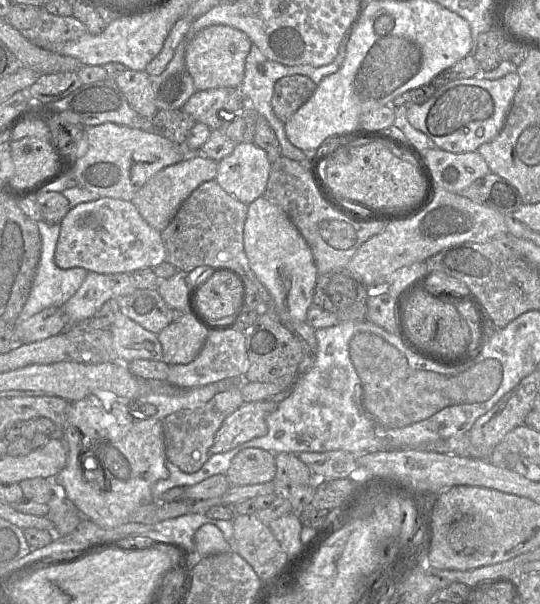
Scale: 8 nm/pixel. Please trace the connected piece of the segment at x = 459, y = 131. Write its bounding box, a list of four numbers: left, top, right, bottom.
[406,73,519,153]

